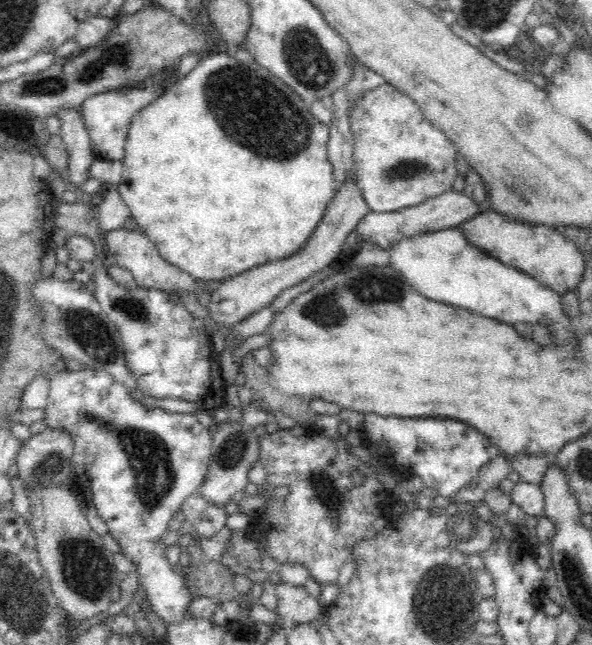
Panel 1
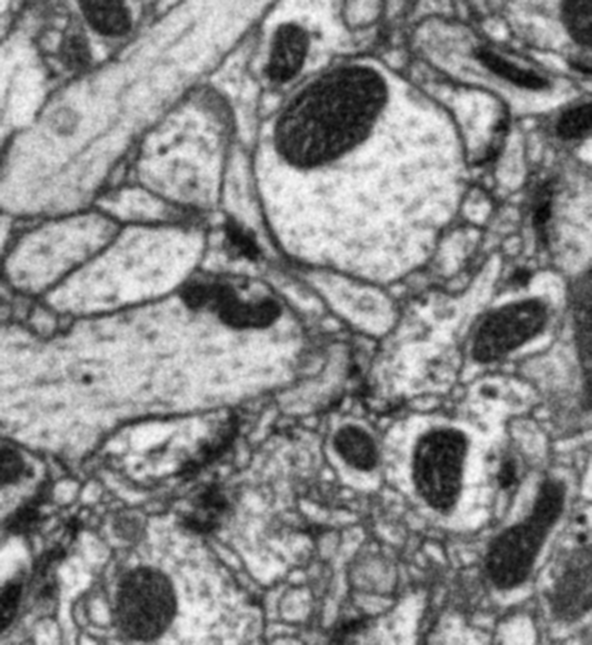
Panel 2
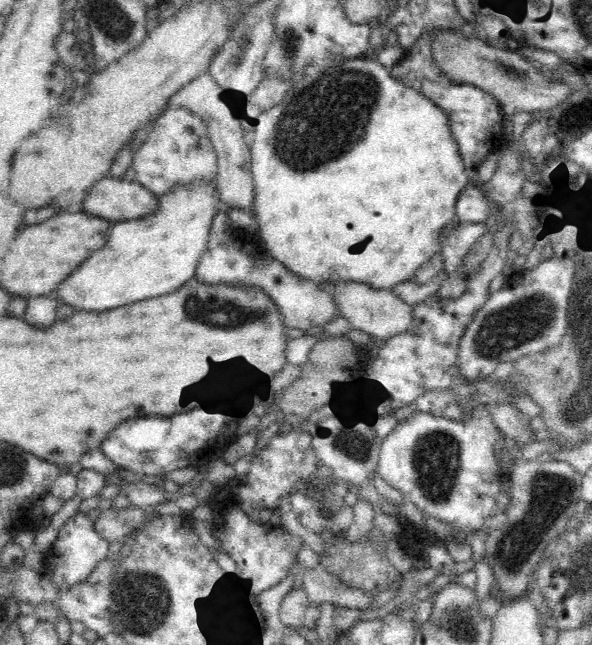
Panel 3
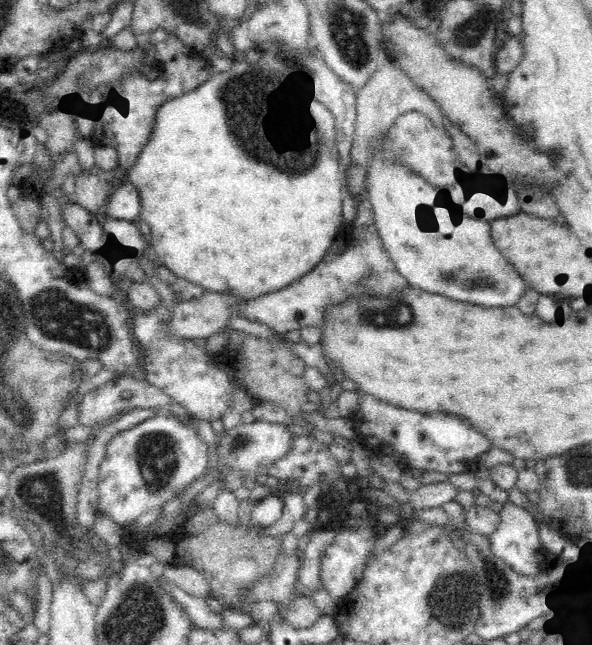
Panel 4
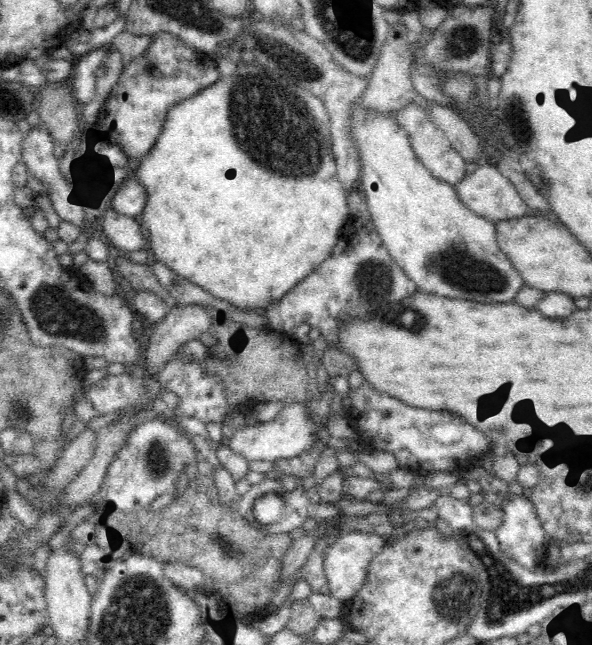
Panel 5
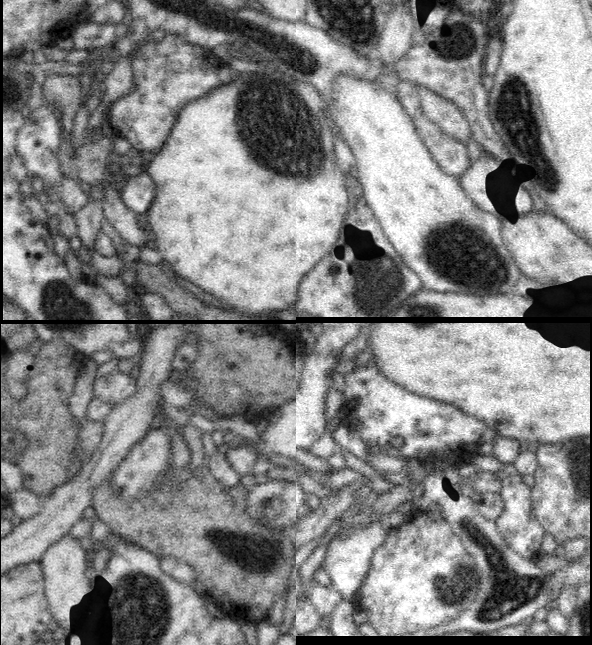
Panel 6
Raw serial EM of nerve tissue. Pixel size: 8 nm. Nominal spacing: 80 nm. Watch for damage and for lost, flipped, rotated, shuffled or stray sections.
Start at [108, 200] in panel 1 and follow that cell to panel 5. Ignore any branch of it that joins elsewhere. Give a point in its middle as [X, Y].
[129, 198]

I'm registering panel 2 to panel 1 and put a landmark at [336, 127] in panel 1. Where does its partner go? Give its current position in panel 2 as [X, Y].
[255, 127]

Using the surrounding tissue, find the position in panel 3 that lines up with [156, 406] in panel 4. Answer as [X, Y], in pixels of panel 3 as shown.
[435, 406]

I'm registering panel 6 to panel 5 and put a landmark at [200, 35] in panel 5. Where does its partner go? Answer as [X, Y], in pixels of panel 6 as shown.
[203, 32]

